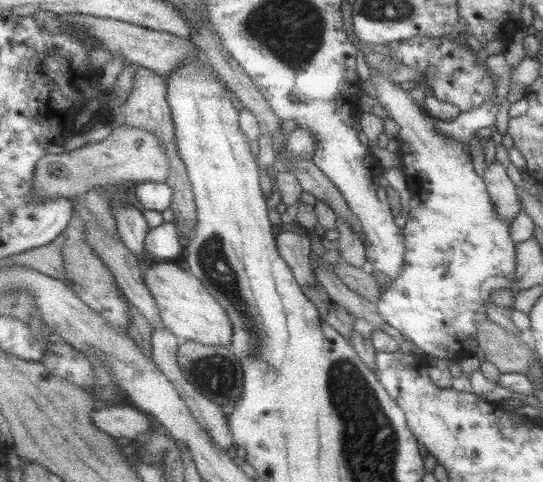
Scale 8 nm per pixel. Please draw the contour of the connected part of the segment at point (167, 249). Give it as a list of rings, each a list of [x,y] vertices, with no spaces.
[[[172,220],[154,228],[146,237],[145,245],[148,253],[152,254],[157,261],[168,261],[176,258],[183,252],[180,236],[182,232],[178,224]]]

